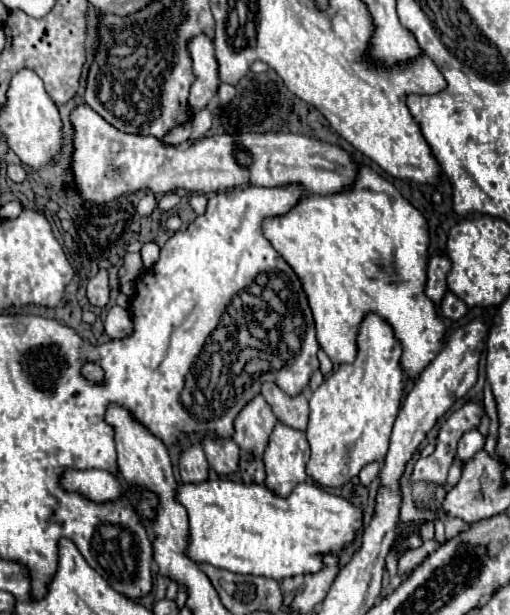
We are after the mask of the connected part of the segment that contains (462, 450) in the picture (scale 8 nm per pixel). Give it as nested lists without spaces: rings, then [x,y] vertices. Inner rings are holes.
[[[470,429],[470,431],[466,431],[462,437],[460,437],[460,441],[458,441],[458,459],[460,461],[466,461],[466,459],[470,459],[474,453],[478,453],[482,447],[484,447],[484,441],[486,441],[486,437],[478,431],[478,429]]]

